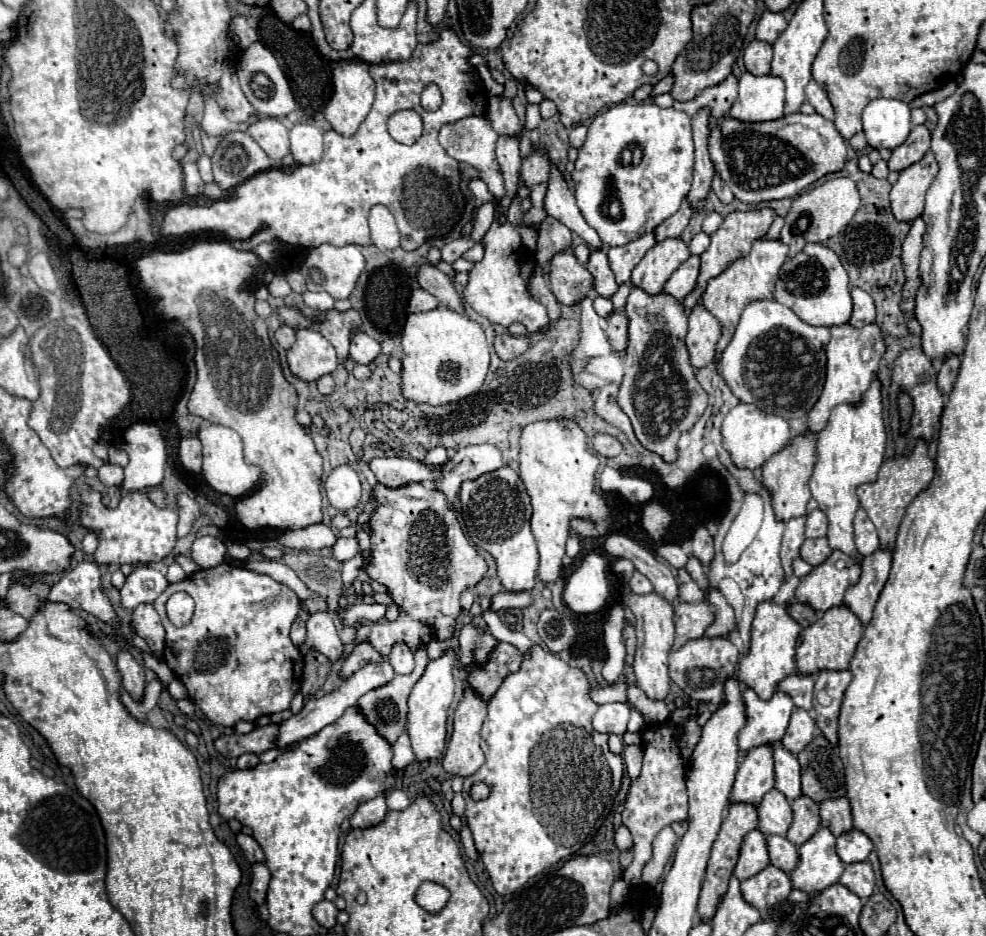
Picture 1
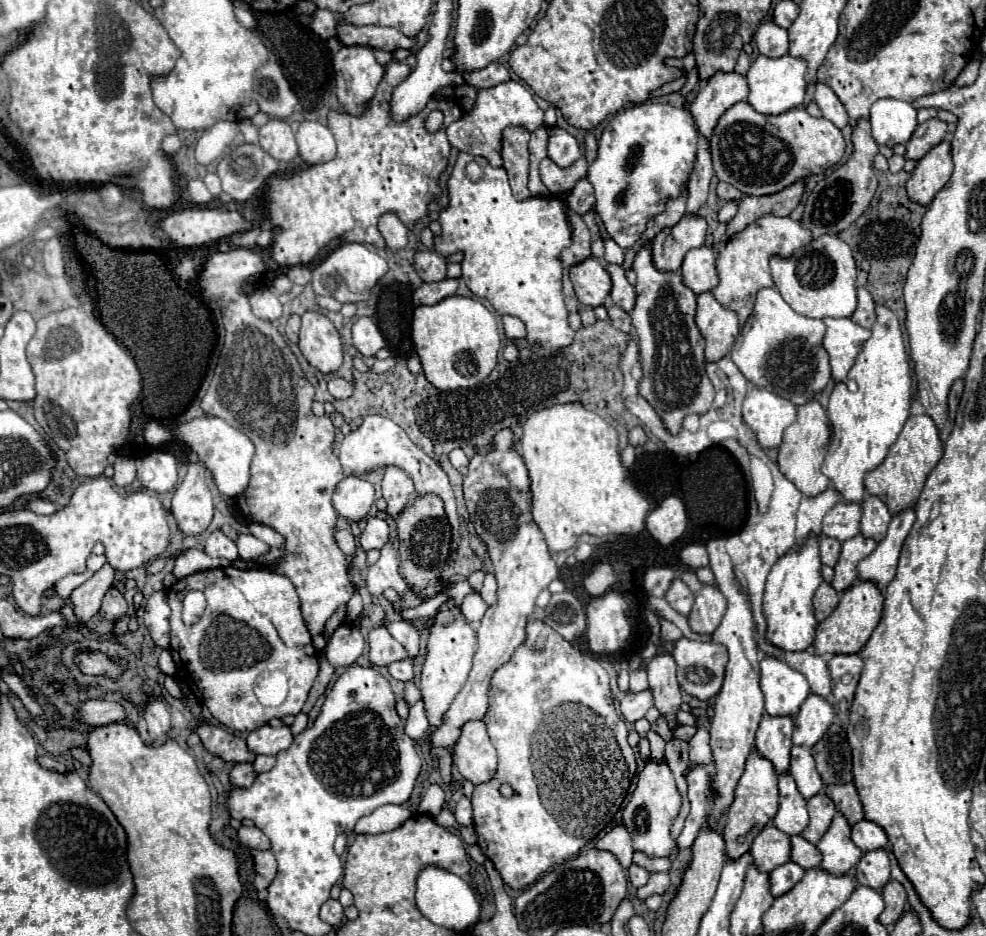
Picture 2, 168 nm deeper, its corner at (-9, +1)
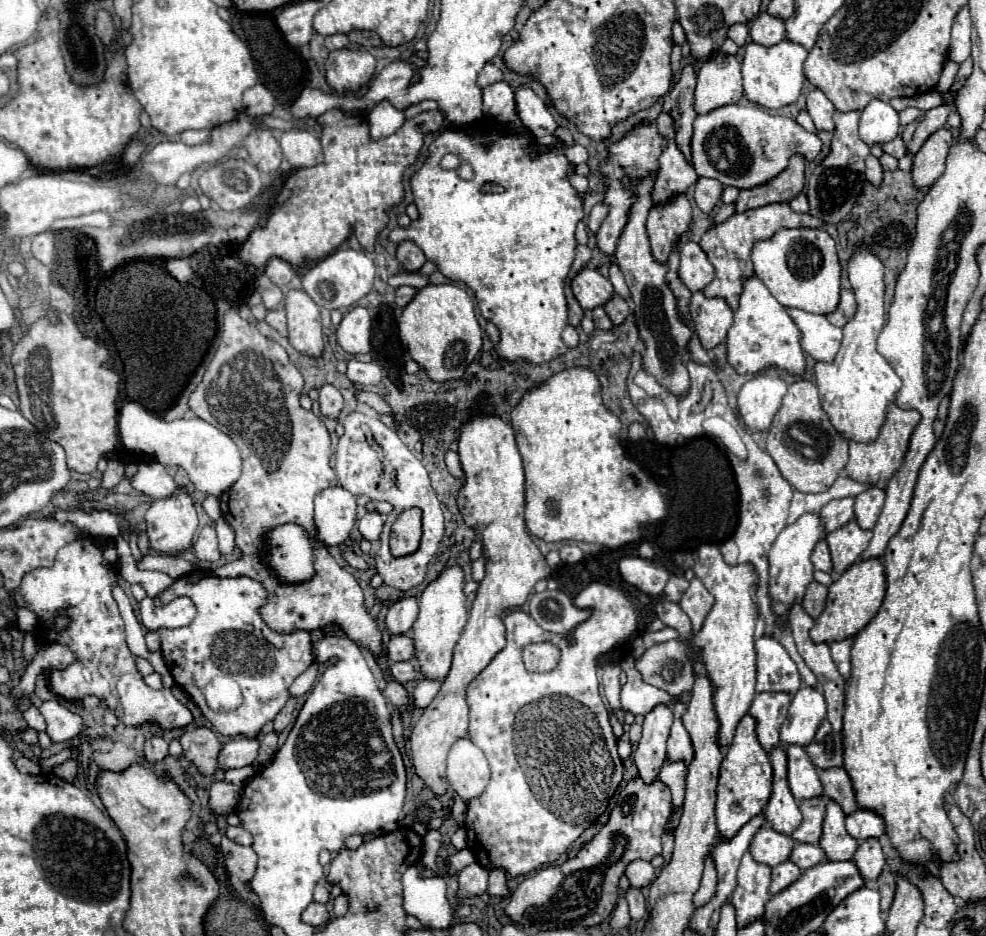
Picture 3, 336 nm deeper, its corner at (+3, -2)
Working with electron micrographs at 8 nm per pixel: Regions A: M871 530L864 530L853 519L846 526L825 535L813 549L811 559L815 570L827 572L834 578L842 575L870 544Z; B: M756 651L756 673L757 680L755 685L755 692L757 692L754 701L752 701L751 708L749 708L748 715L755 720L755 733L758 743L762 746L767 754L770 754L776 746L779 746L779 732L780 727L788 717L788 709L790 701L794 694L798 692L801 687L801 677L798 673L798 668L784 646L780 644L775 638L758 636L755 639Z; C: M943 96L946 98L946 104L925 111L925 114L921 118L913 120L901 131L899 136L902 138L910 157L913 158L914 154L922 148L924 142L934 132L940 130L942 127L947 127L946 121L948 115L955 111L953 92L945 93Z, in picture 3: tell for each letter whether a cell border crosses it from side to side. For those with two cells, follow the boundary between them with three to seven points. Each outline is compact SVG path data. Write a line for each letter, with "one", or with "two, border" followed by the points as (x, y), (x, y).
A: two, border (825, 538), (830, 556), (833, 574)
B: two, border (757, 694), (761, 691), (783, 691), (793, 696)
C: one

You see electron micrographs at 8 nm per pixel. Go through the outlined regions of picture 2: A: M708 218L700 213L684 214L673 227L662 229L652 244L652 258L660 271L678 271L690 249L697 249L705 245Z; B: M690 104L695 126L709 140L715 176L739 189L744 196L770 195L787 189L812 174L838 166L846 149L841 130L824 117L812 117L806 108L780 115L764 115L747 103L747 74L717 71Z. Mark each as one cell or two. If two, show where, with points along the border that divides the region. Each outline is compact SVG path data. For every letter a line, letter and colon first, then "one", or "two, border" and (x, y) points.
A: one
B: two, border (746, 101), (739, 100), (735, 102), (719, 117), (709, 140)

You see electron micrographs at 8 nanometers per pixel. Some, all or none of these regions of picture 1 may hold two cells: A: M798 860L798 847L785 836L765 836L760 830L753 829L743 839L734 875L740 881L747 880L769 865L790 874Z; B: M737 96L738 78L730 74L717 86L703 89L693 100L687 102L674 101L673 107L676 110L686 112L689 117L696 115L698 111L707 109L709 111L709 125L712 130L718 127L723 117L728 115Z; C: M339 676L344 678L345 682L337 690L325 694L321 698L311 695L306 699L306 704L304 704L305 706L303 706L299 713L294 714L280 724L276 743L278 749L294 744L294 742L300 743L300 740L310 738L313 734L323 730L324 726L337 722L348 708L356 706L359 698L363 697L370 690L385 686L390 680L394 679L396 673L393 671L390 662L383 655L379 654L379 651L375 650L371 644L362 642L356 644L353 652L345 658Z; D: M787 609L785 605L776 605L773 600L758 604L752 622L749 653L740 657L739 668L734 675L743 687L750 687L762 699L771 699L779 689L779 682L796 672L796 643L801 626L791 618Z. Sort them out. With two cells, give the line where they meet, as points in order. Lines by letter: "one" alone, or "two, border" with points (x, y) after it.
A: two, border (766, 836), (765, 843), (770, 864)
B: one
C: two, border (385, 658), (362, 665), (345, 679)
D: one

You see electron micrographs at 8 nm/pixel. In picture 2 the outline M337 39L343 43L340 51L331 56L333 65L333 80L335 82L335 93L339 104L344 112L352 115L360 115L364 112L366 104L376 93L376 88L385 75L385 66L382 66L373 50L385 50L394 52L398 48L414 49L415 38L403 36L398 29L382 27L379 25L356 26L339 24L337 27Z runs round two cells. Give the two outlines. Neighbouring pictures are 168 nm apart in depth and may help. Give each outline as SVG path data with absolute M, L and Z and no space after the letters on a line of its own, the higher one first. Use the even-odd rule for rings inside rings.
M339 24L337 27L337 39L344 46L361 45L372 47L373 50L385 50L394 52L398 48L414 49L415 38L403 36L398 29L382 27L379 25L356 26Z
M361 45L343 46L331 56L331 61L335 93L341 108L348 114L360 115L368 101L374 97L376 88L385 75L385 66L376 61L372 47Z

